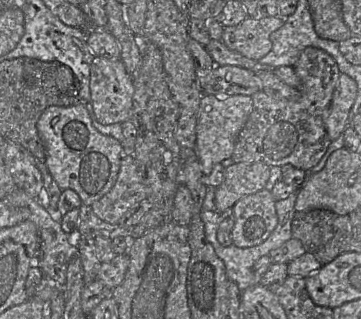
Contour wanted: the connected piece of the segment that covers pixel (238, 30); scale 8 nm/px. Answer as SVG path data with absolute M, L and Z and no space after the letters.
M248 16L240 24L226 27L221 41L247 58L260 60L271 51L272 35L283 24L280 16Z

